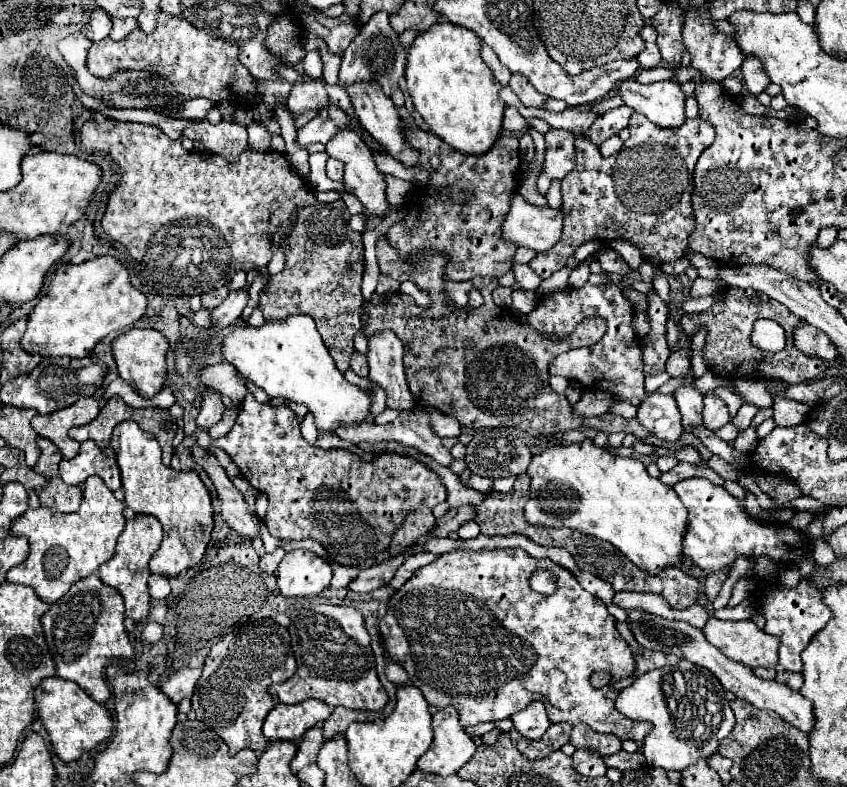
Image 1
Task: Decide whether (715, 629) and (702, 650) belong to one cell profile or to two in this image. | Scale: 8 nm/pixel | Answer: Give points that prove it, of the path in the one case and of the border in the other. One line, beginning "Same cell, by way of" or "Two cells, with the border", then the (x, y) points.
Two cells, with the border (702, 629), (708, 643), (720, 649), (726, 657), (730, 657), (730, 659), (738, 661), (738, 663), (743, 663), (754, 670)

